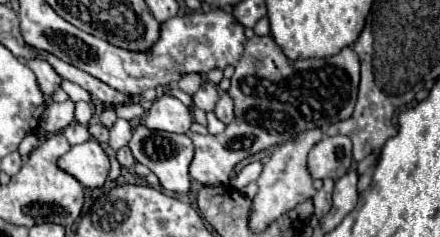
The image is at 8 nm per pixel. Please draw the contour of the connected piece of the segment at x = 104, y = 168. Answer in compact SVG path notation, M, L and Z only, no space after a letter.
M95 139L71 147L71 151L57 161L57 165L89 189L103 187L111 169L107 153Z

